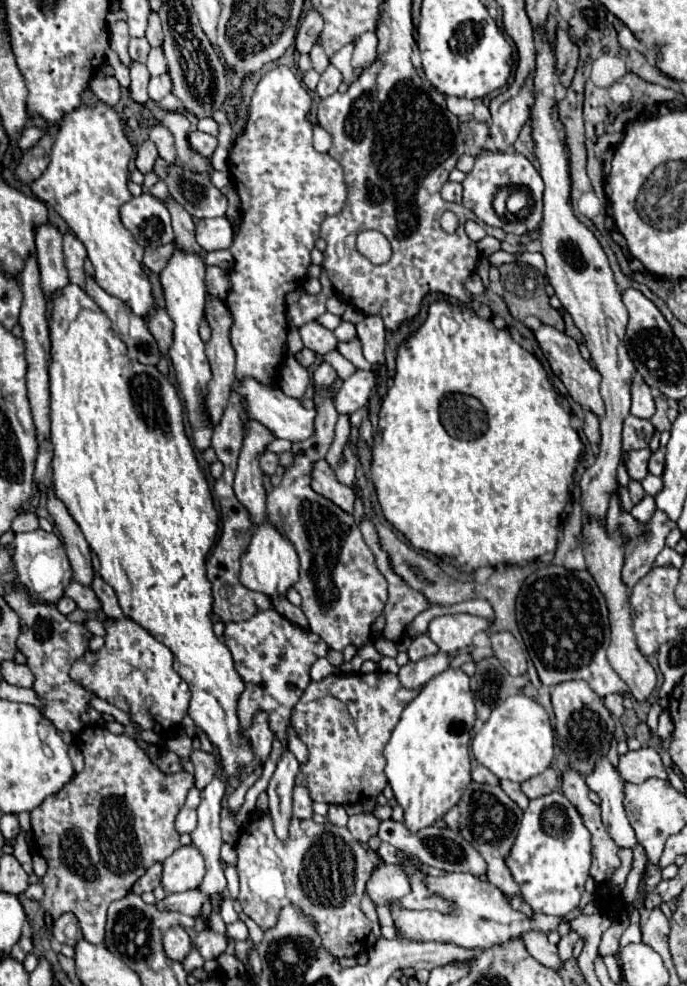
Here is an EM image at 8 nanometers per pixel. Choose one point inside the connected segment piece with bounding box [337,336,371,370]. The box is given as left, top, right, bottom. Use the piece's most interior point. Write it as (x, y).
(351, 350)

